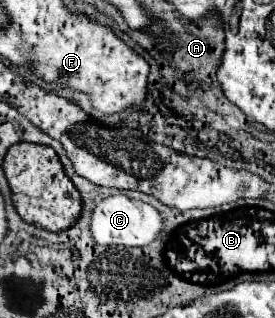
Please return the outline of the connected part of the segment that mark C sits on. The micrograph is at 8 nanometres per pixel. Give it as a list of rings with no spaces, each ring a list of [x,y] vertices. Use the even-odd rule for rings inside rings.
[[[127,195],[107,197],[97,203],[91,215],[91,233],[99,245],[123,245],[123,247],[143,247],[153,243],[163,229],[161,213],[139,199],[131,199]]]

